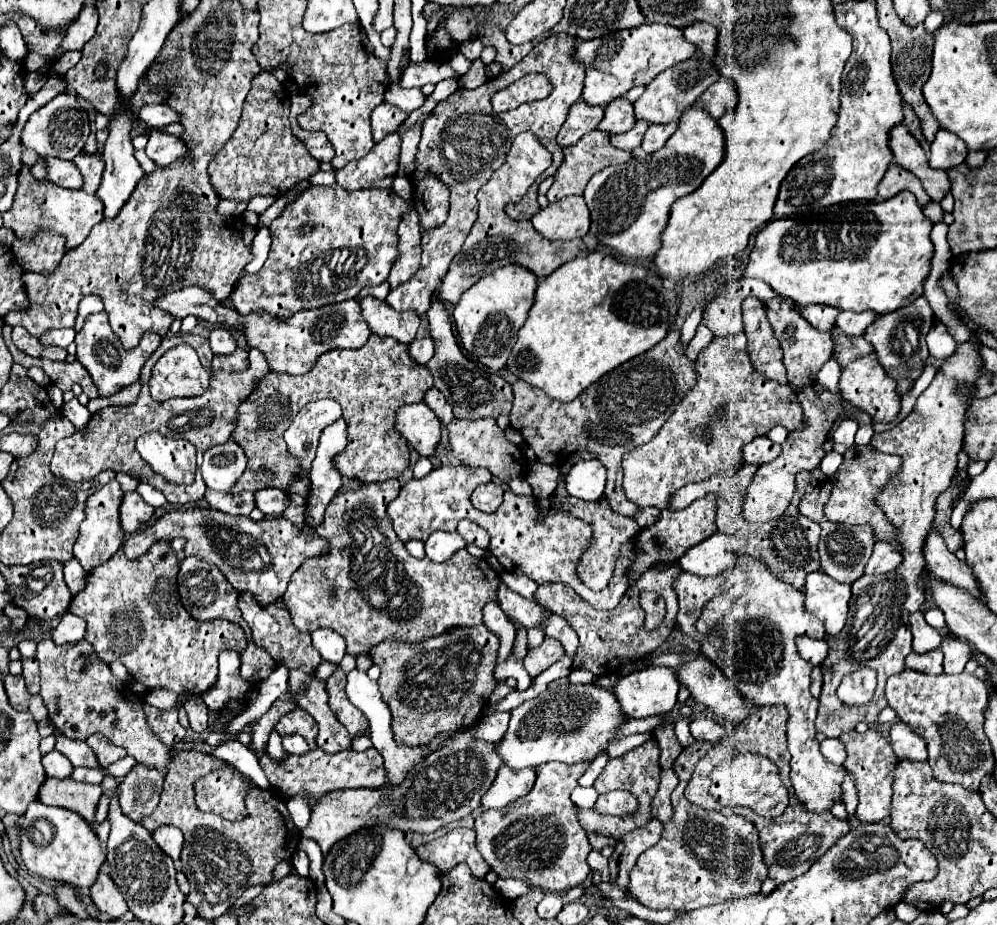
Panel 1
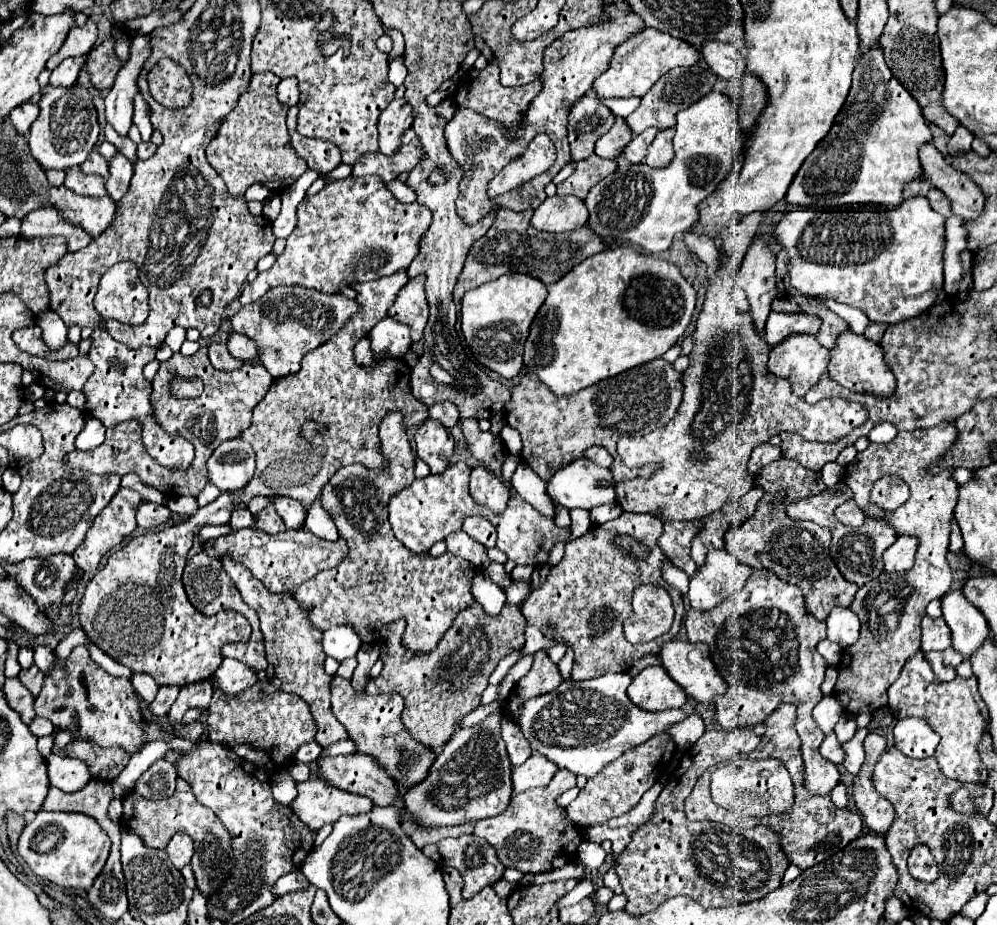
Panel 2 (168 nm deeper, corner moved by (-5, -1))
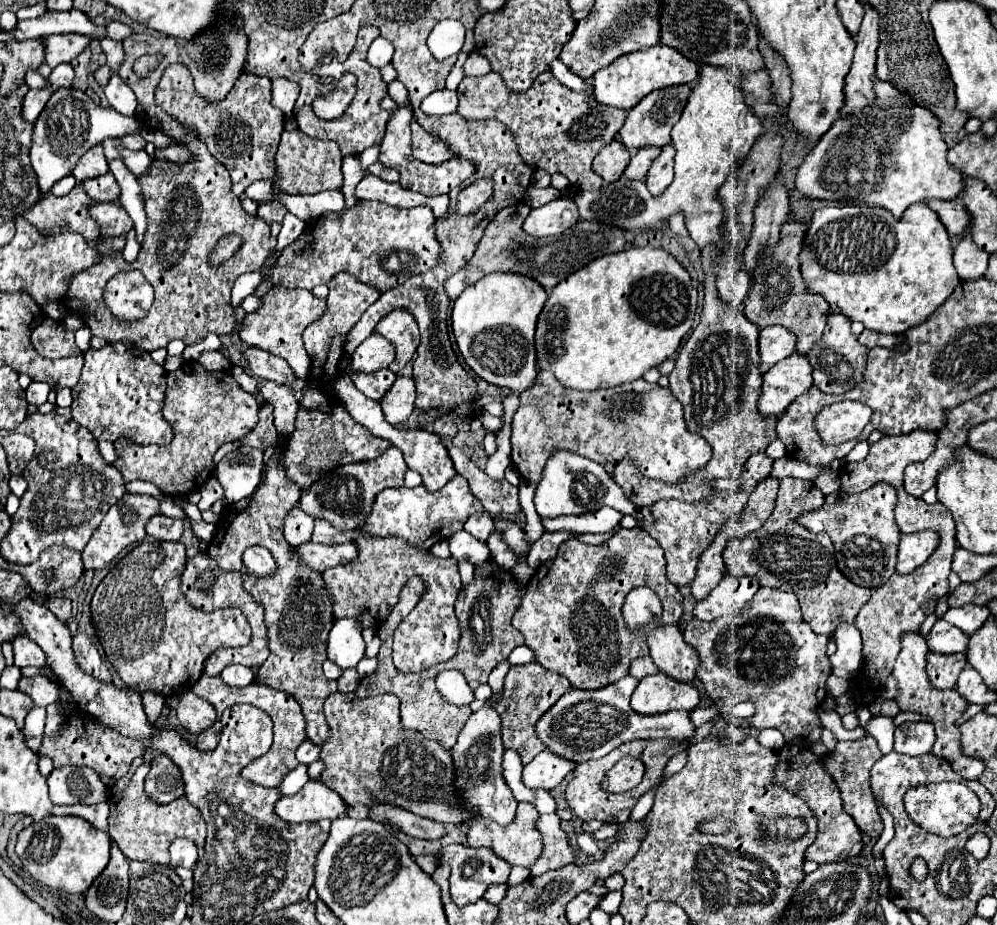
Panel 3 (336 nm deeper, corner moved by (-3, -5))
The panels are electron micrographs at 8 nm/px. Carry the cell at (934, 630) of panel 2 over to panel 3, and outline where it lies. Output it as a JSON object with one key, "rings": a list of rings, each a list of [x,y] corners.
{"rings":[[[937,620],[929,638],[927,638],[929,650],[939,652],[939,654],[959,654],[967,650],[969,638],[963,634],[959,628],[951,626],[945,620]]]}

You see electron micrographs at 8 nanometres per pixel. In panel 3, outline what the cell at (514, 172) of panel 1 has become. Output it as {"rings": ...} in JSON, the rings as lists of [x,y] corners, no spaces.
{"rings":[[[509,206],[509,208],[499,210],[499,214],[495,214],[495,218],[487,224],[483,238],[479,240],[475,256],[445,282],[445,290],[451,300],[457,300],[461,290],[465,290],[465,286],[481,280],[483,276],[491,272],[515,272],[515,274],[531,276],[549,292],[553,286],[557,286],[561,280],[565,280],[569,274],[575,272],[575,262],[577,262],[577,270],[589,264],[591,252],[595,260],[611,252],[621,252],[627,246],[625,230],[619,230],[617,226],[607,226],[601,222],[591,222],[591,220],[579,220],[575,226],[567,228],[563,234],[555,234],[549,238],[529,236],[521,228],[529,210],[531,210],[529,206]]]}

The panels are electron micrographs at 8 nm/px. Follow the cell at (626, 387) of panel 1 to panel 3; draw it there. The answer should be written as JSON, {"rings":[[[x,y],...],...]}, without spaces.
{"rings":[[[541,370],[537,376],[537,382],[533,388],[521,392],[521,406],[513,416],[513,432],[511,432],[511,460],[525,482],[537,484],[543,472],[543,466],[547,458],[551,456],[551,450],[563,448],[569,452],[577,452],[593,462],[617,464],[621,458],[631,456],[643,476],[663,480],[663,482],[677,482],[679,478],[685,478],[689,472],[703,468],[711,460],[711,446],[693,432],[687,432],[687,424],[683,418],[683,406],[677,402],[677,398],[659,384],[649,384],[643,378],[627,384],[619,384],[615,388],[605,390],[591,390],[591,392],[579,392],[565,388],[551,372]]]}

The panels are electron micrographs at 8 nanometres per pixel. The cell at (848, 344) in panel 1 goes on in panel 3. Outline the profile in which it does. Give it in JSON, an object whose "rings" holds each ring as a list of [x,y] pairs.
{"rings":[[[789,220],[781,226],[777,246],[763,248],[759,252],[759,264],[755,266],[753,272],[753,286],[749,296],[745,298],[745,308],[743,308],[743,314],[749,318],[749,322],[757,324],[759,330],[773,324],[791,330],[797,336],[795,352],[803,356],[821,338],[827,324],[827,312],[829,312],[829,304],[821,298],[821,294],[811,294],[811,290],[807,290],[801,278],[799,254],[803,250],[805,232],[807,232],[805,222]]]}

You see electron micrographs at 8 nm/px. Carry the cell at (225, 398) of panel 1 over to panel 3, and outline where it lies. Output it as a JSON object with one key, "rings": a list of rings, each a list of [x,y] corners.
{"rings":[[[185,362],[179,370],[167,374],[163,416],[173,428],[173,444],[177,448],[147,448],[121,438],[115,442],[119,460],[113,466],[119,468],[127,482],[139,478],[167,490],[169,494],[185,496],[199,490],[209,480],[213,472],[213,454],[221,444],[241,440],[255,428],[259,406],[253,394],[245,392],[231,374],[207,372],[199,362]]]}

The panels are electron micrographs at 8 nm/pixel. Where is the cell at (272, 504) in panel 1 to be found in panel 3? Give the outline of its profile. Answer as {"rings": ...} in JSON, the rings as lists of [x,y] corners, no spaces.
{"rings":[[[293,508],[285,518],[285,540],[291,546],[301,546],[309,542],[313,534],[313,522],[315,520],[309,514],[305,514],[299,508]]]}

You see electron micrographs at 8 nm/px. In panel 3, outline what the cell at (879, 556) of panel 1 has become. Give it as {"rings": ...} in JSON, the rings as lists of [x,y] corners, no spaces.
{"rings":[[[915,532],[915,534],[903,534],[899,544],[899,562],[897,572],[909,574],[915,568],[919,568],[923,562],[927,562],[929,554],[935,552],[935,546],[939,546],[939,534],[935,532]]]}

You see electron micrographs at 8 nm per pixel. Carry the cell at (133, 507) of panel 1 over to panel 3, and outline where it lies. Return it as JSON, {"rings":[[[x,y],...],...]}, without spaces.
{"rings":[[[159,514],[147,522],[147,534],[157,542],[163,542],[163,540],[179,542],[183,534],[183,520],[173,520]]]}

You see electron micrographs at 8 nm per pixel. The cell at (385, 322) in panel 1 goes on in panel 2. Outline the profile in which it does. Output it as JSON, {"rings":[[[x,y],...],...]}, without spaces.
{"rings":[[[389,316],[383,318],[381,322],[377,322],[367,336],[371,340],[373,356],[385,354],[385,356],[401,358],[411,348],[411,330],[409,330],[409,326],[397,322]]]}

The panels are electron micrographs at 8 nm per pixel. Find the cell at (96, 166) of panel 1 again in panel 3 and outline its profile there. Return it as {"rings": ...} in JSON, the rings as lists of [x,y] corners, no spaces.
{"rings":[[[99,144],[99,146],[93,146],[91,150],[87,150],[87,154],[83,154],[81,162],[73,170],[73,176],[77,182],[83,182],[87,178],[95,178],[95,176],[101,176],[107,172],[109,172],[109,166],[107,166],[107,160],[103,154],[103,146]]]}

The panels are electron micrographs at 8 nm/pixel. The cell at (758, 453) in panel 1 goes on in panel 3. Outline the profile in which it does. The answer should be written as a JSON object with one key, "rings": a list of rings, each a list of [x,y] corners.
{"rings":[[[755,454],[745,462],[741,474],[735,478],[735,490],[717,490],[715,494],[711,494],[711,498],[701,498],[699,502],[659,500],[653,506],[645,506],[641,510],[645,518],[647,534],[651,534],[651,538],[655,538],[659,546],[665,550],[669,582],[673,582],[675,586],[687,586],[693,582],[701,552],[713,542],[725,518],[733,518],[739,524],[741,514],[747,506],[749,494],[755,490],[755,486],[763,478],[769,476],[771,466],[773,466],[773,460],[767,454]]]}

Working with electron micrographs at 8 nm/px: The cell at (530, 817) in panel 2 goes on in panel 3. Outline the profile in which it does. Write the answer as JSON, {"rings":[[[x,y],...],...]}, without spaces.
{"rings":[[[521,802],[517,808],[517,816],[511,824],[507,826],[499,826],[497,822],[491,822],[489,818],[479,818],[475,820],[475,824],[471,826],[469,834],[467,834],[467,844],[471,848],[481,848],[487,846],[491,848],[499,858],[503,858],[505,862],[509,862],[511,866],[525,866],[531,868],[533,862],[541,856],[541,848],[543,848],[543,840],[541,834],[535,830],[535,820],[539,818],[539,812],[535,810],[535,806]]]}

